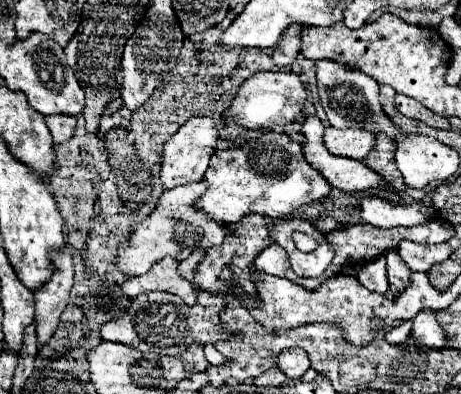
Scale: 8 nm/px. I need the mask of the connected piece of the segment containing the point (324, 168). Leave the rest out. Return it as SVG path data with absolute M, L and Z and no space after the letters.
M307 115L305 121L301 123L301 133L305 135L305 143L303 143L303 155L307 159L307 163L317 169L333 187L343 189L343 191L353 191L353 193L361 193L373 187L385 187L385 189L393 189L391 185L387 185L381 175L377 175L373 169L369 169L365 163L361 161L353 161L349 157L337 157L333 153L329 153L323 145L323 123L317 115Z

